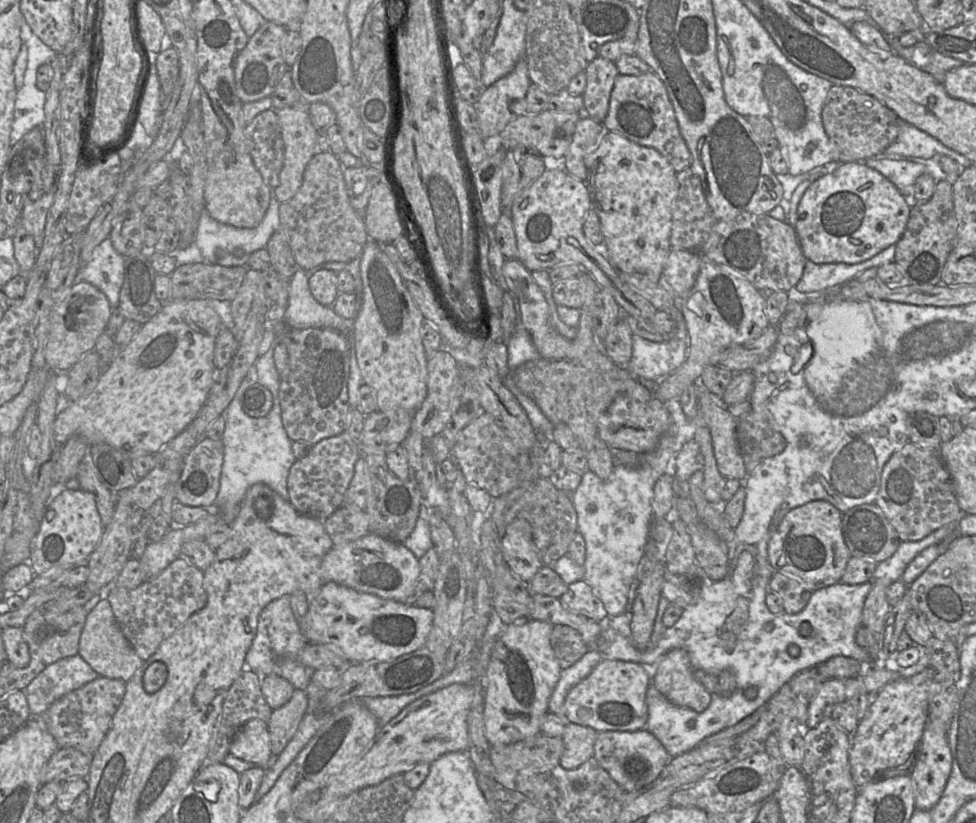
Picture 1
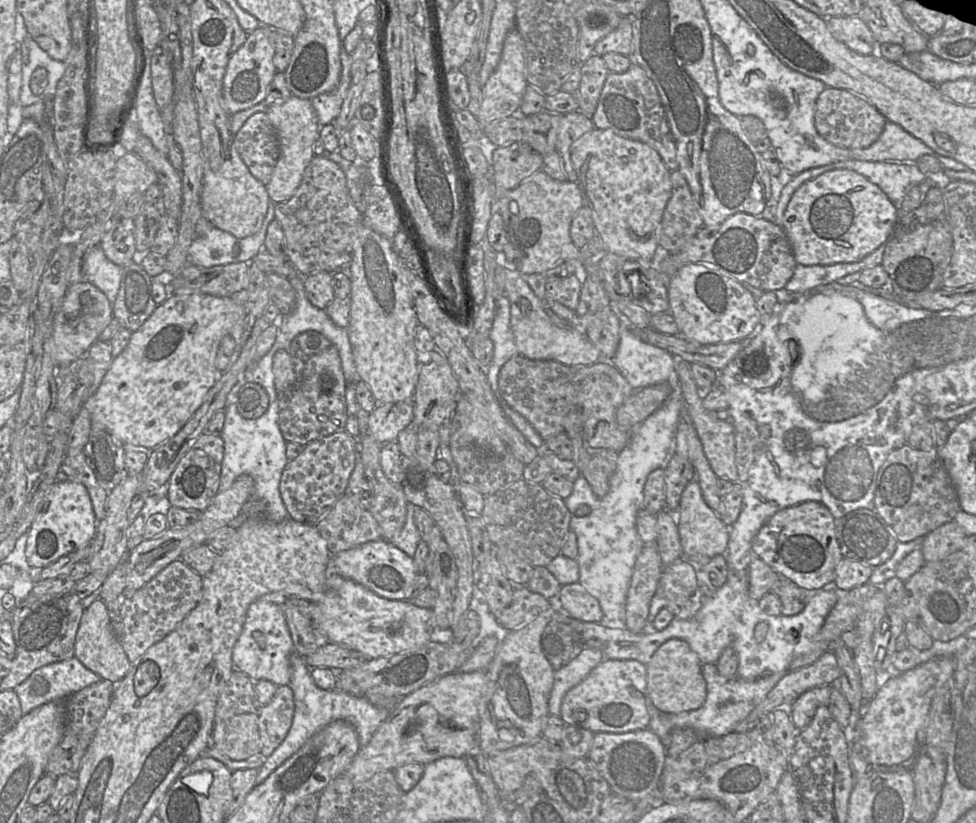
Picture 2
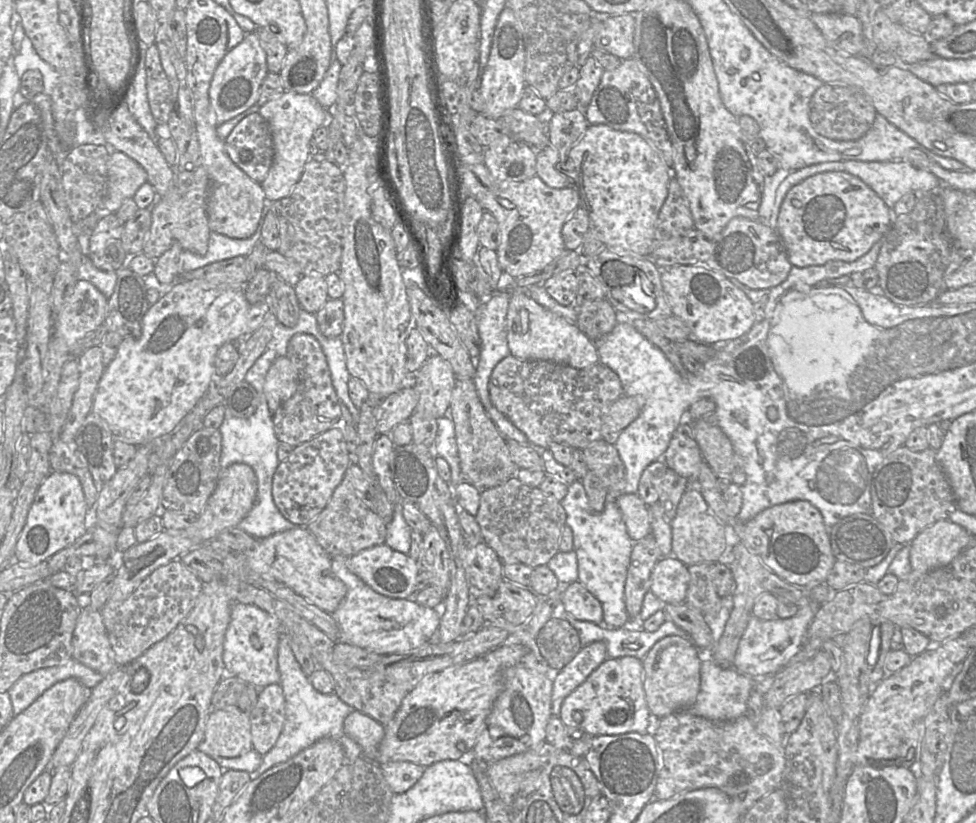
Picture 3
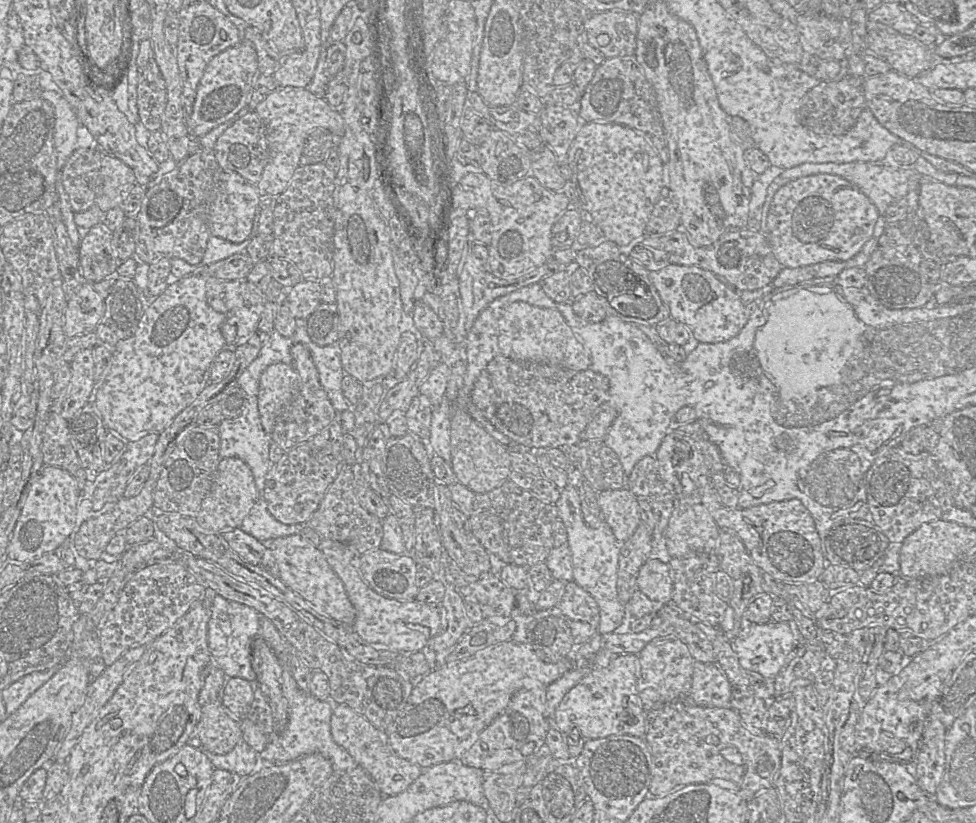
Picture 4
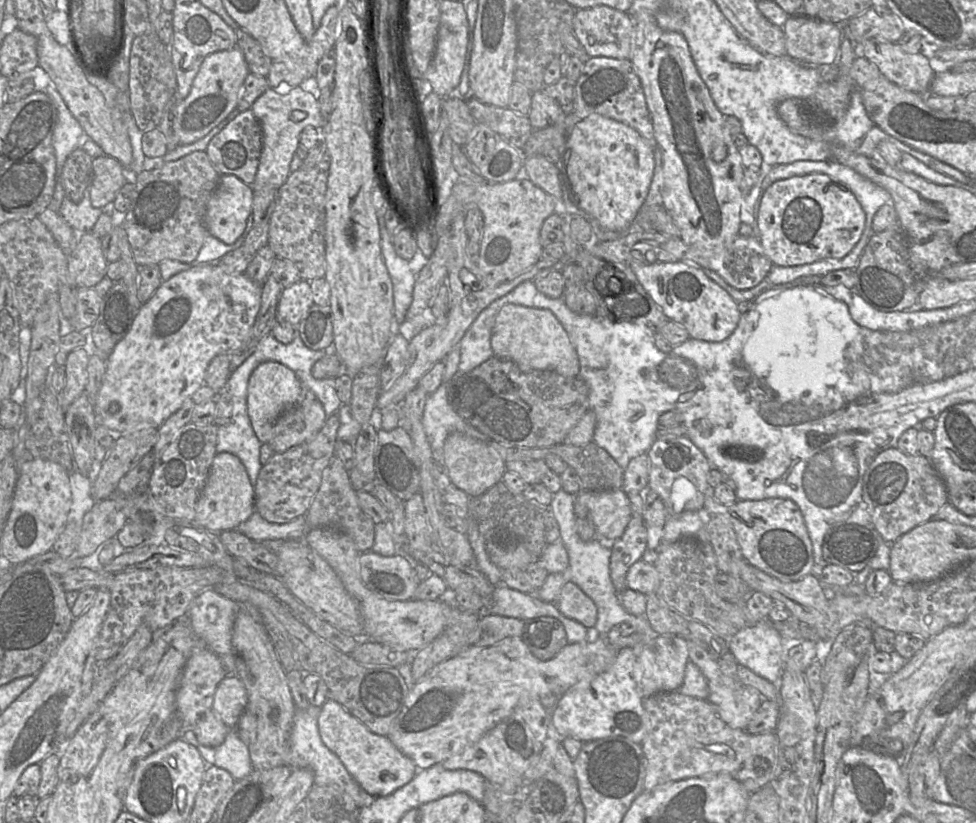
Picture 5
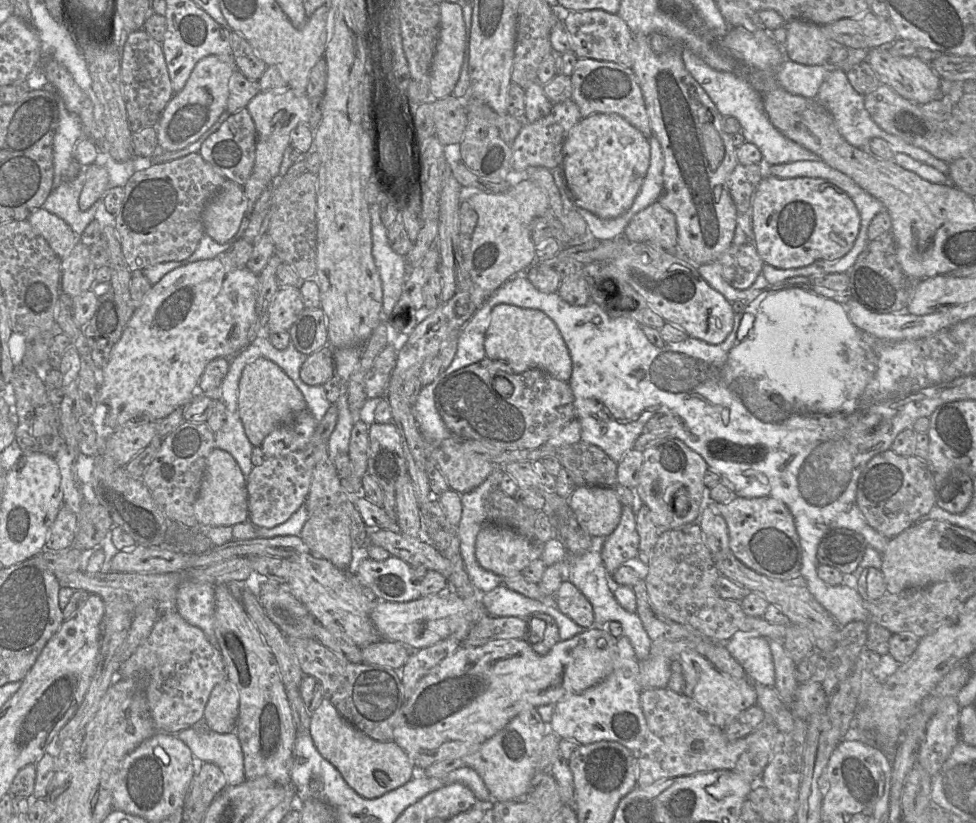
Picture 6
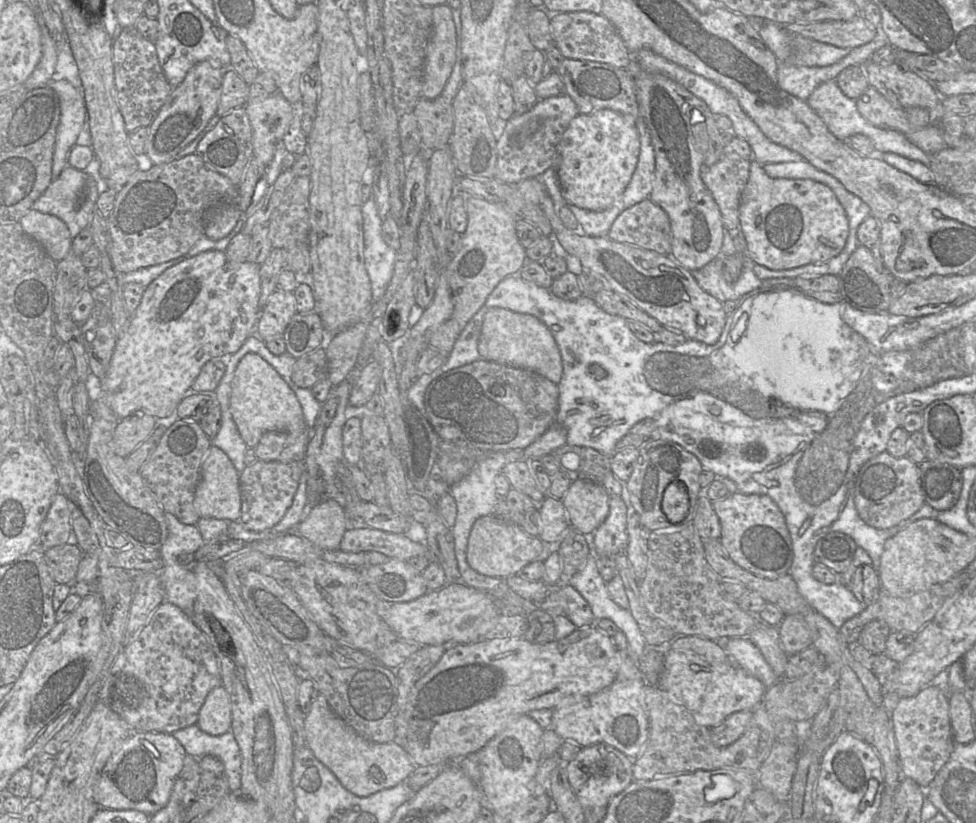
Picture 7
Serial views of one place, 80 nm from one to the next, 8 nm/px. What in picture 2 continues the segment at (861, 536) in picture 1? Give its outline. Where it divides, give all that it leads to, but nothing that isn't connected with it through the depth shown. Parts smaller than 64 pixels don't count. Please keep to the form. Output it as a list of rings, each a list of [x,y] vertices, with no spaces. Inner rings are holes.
[[[873,507],[858,508],[836,519],[835,532],[843,558],[872,567],[887,561],[898,543],[891,527]]]

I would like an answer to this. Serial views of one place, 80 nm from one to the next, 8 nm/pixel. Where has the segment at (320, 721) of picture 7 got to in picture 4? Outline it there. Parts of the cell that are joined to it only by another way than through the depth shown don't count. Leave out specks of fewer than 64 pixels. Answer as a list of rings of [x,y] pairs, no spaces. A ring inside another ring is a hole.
[[[334,704],[330,725],[335,743],[343,747],[371,775],[384,797],[403,792],[421,775],[422,768],[393,751],[385,731],[376,728],[351,707]]]

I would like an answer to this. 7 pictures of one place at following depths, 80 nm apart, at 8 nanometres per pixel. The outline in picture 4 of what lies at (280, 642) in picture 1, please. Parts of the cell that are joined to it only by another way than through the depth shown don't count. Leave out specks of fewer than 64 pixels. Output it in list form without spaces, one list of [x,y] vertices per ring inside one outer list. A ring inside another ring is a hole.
[[[212,595],[207,633],[208,647],[212,662],[224,671],[227,678],[239,677],[249,682],[256,682],[257,676],[252,668],[252,647],[258,637],[260,634],[257,611],[220,595]]]

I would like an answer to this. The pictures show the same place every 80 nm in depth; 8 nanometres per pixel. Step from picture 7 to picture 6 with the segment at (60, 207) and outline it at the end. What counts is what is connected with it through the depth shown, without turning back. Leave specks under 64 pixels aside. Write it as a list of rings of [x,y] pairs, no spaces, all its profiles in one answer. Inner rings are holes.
[[[85,168],[71,180],[62,180],[60,185],[52,190],[42,208],[63,219],[80,236],[85,228],[95,219],[97,209],[102,206],[102,200],[95,202],[89,209],[81,210],[79,196],[85,182]]]

